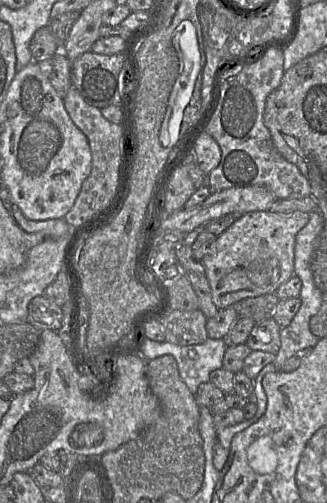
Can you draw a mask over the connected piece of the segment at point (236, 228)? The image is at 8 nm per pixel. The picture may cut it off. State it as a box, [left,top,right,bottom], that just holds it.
[202,211,309,310]

